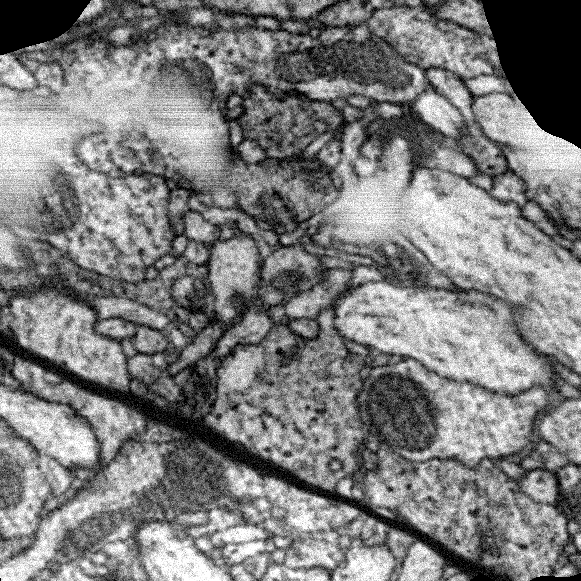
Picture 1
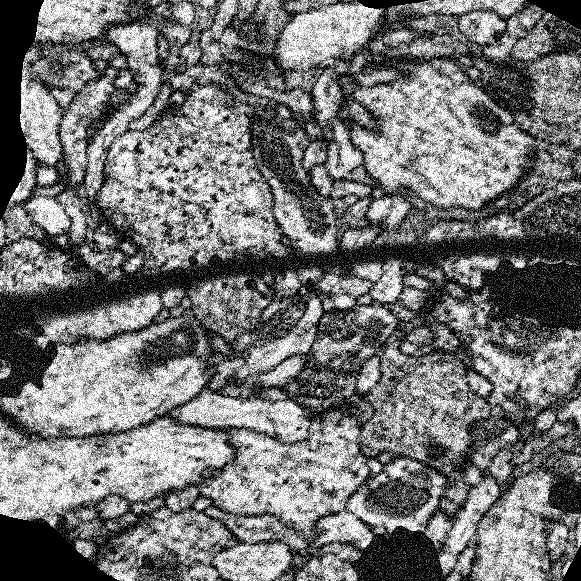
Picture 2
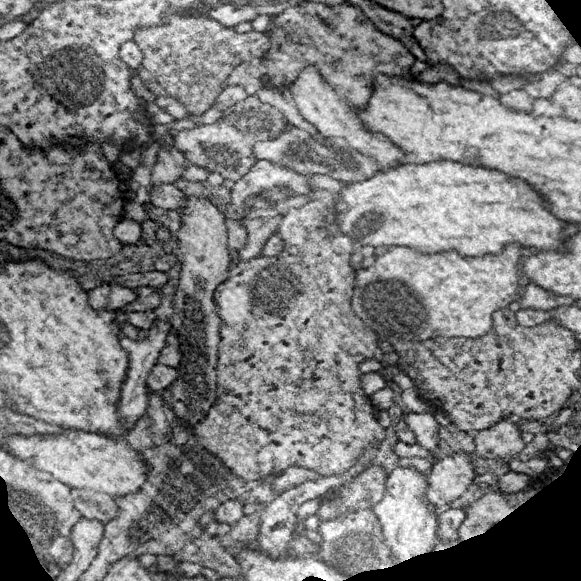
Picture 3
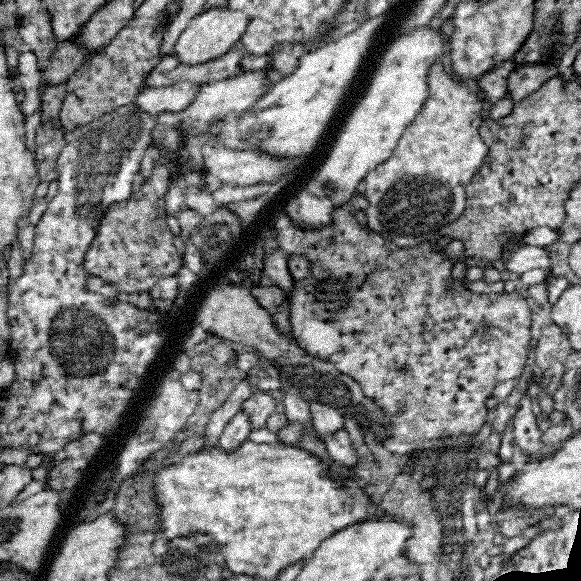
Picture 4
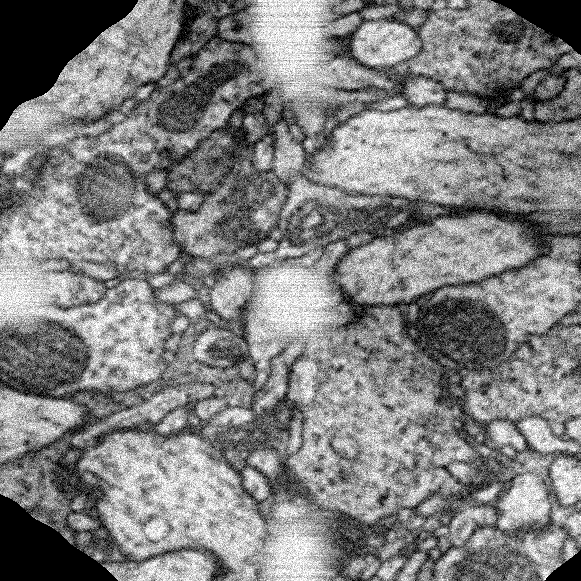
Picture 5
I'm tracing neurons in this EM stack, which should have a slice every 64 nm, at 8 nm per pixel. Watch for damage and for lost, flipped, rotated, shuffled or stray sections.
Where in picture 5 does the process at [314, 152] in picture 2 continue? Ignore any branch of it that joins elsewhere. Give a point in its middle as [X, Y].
[257, 486]

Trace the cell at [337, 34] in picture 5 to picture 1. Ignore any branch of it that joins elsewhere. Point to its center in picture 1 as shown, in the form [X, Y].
[482, 85]

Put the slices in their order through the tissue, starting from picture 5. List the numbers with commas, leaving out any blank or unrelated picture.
5, 1, 4, 3, 2

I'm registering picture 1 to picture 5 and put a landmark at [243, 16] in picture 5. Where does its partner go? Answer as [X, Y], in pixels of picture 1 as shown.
[399, 22]

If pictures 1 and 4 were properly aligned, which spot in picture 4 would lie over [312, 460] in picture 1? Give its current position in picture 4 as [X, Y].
[436, 306]

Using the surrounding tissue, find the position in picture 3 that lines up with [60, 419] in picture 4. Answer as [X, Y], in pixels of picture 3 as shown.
[6, 101]

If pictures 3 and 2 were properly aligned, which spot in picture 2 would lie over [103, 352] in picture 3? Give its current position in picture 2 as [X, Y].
[375, 141]

